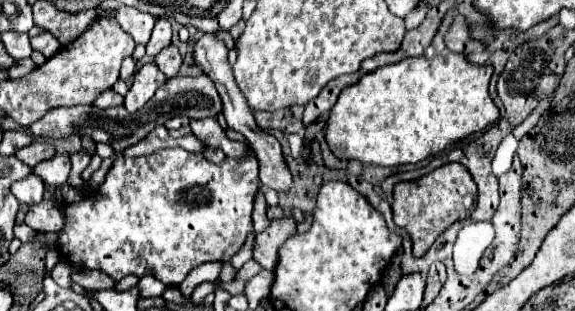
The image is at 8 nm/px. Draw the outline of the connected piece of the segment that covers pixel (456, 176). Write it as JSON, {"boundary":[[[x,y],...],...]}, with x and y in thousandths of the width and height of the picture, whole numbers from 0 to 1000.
{"boundary":[[[776,524],[723,582],[692,588],[685,601],[682,685],[685,717],[717,762],[717,820],[734,826],[772,736],[779,736],[790,711],[814,704],[824,672],[828,621],[828,588],[800,524]]]}

